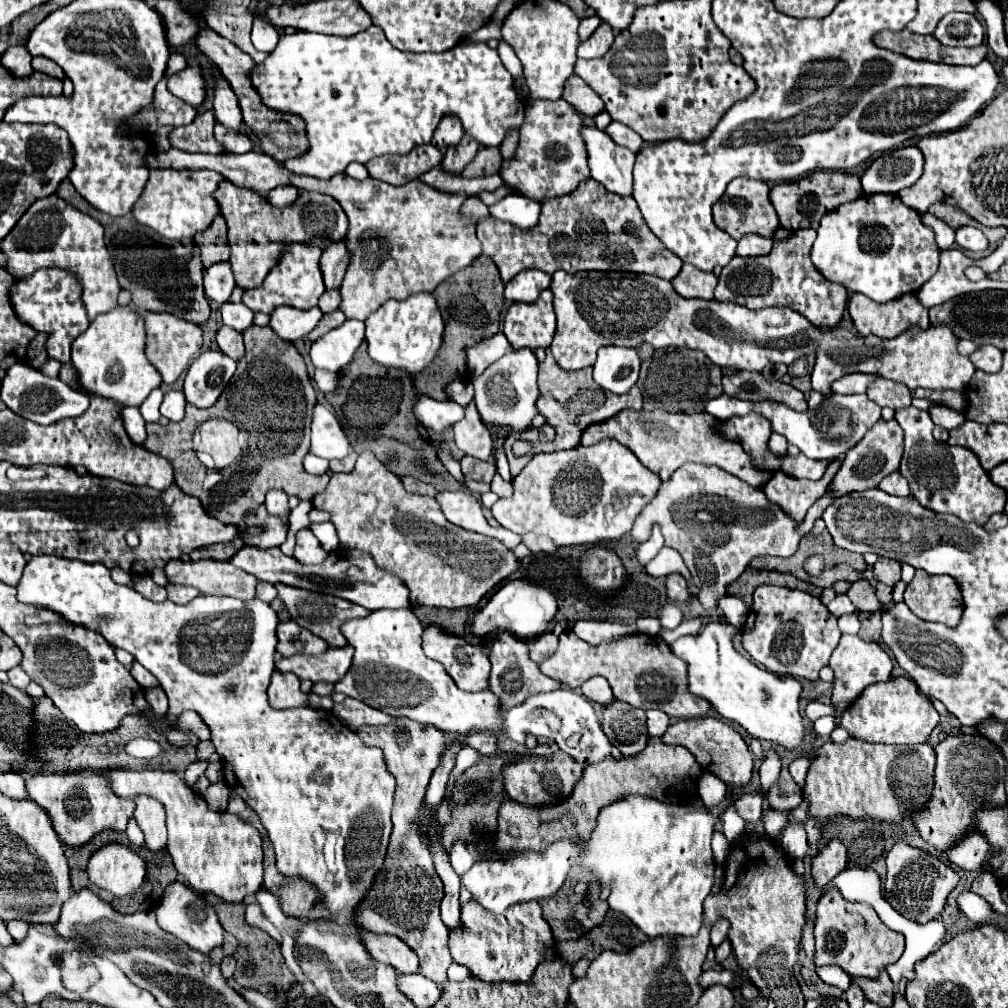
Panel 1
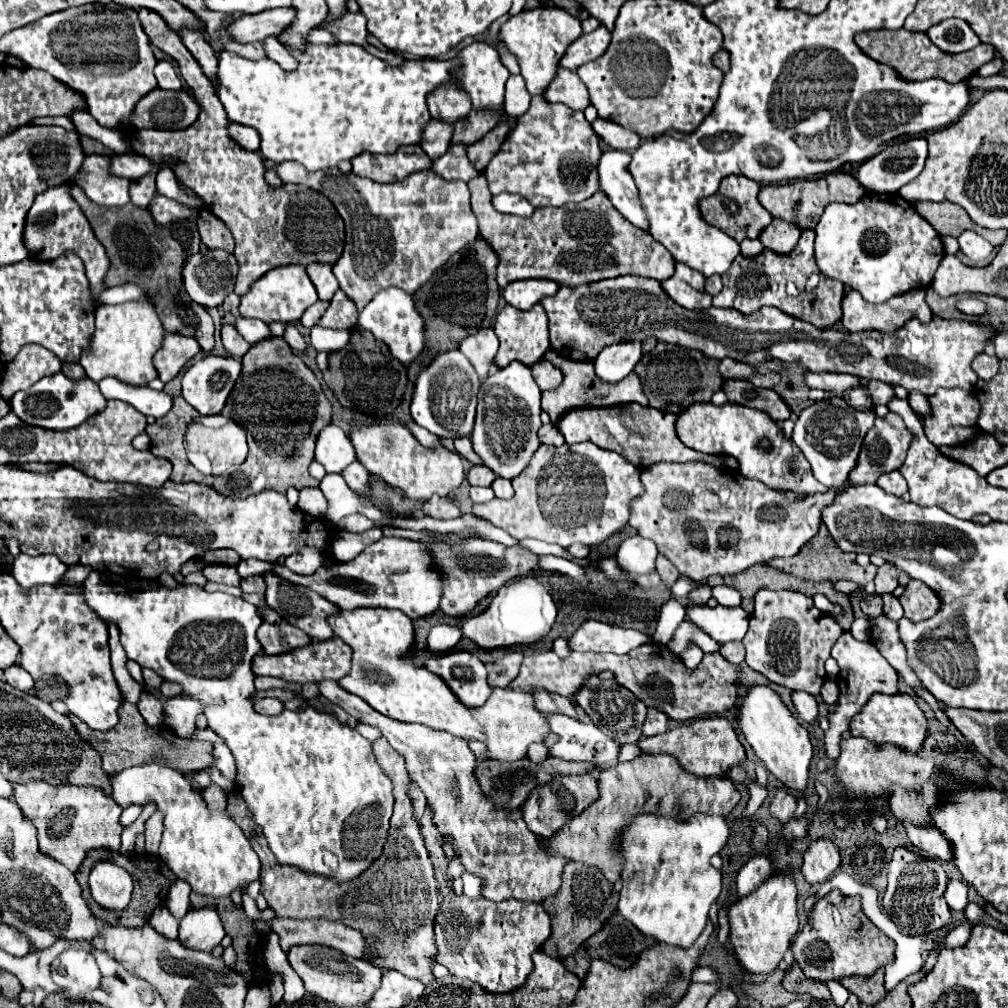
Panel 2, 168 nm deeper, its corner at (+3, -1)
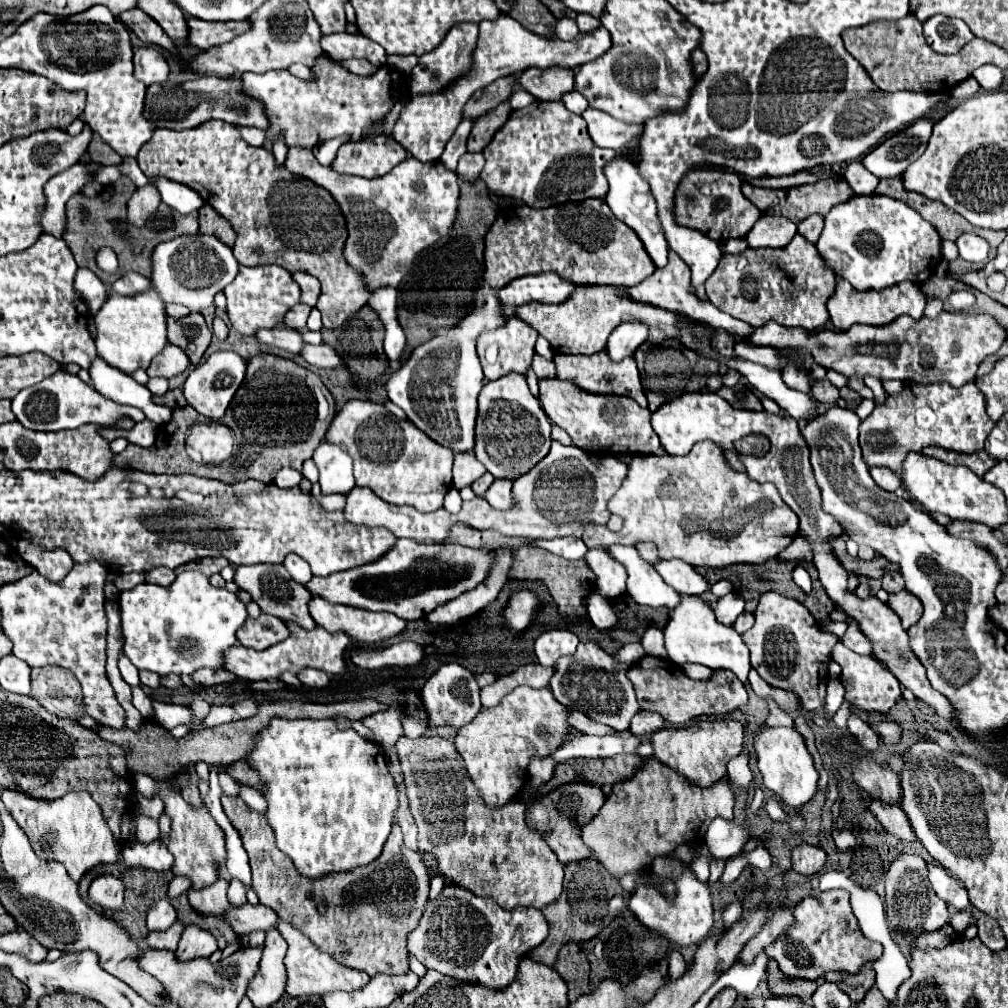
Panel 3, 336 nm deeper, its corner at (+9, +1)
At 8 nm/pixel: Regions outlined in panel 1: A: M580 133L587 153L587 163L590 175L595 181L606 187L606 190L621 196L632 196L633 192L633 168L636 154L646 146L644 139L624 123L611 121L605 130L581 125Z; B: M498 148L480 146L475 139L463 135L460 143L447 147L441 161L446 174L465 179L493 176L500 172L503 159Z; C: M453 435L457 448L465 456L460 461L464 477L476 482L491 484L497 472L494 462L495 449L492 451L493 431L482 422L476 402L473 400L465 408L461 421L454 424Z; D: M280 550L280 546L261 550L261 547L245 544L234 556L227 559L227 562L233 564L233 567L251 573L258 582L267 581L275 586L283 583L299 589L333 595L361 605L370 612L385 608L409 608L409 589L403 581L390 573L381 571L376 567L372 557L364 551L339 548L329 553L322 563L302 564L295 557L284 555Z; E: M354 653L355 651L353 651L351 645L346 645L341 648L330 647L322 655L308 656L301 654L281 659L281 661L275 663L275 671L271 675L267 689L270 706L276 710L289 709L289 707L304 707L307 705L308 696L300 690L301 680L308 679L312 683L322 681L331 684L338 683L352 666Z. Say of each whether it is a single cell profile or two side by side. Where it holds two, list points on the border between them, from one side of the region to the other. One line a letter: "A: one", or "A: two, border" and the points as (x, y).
A: two, border (605, 130), (615, 142), (625, 146), (635, 154)
B: two, border (480, 146), (461, 171), (461, 175)
C: two, border (465, 456), (475, 456), (484, 460), (493, 459)
D: one
E: two, border (275, 670), (288, 671), (301, 679)

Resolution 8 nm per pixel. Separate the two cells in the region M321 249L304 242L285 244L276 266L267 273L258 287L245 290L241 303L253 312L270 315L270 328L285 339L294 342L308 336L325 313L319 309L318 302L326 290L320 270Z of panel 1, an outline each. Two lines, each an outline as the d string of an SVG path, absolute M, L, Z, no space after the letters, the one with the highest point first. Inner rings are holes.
M308 243L285 244L276 266L267 273L261 285L245 290L241 303L253 312L261 311L265 314L269 314L279 306L297 307L300 310L317 306L326 290L319 265L320 256L321 249Z
M279 306L269 312L270 328L272 331L285 339L294 342L308 336L319 321L325 318L325 313L318 306L308 310L300 310L297 307Z

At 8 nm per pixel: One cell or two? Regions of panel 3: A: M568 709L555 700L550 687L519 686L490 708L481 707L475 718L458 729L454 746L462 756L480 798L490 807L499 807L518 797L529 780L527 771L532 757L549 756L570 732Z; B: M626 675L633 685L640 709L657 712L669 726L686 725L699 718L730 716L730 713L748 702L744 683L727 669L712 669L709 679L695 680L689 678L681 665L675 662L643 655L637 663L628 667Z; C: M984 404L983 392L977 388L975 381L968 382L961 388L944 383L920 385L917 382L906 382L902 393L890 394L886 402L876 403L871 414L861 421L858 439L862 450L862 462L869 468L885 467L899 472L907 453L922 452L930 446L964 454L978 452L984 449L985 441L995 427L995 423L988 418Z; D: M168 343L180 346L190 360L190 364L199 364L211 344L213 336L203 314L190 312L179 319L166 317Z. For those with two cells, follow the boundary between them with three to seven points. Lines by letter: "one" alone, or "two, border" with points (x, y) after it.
A: one
B: one
C: one
D: one

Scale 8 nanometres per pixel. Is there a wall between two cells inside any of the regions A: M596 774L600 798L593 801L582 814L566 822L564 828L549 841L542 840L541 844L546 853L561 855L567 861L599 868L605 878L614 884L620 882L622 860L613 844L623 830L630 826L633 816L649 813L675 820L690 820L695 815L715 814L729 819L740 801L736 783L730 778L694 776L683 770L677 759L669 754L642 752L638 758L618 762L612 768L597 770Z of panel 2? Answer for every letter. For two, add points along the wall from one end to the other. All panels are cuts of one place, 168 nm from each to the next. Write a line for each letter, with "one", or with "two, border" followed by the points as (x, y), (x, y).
A: one

